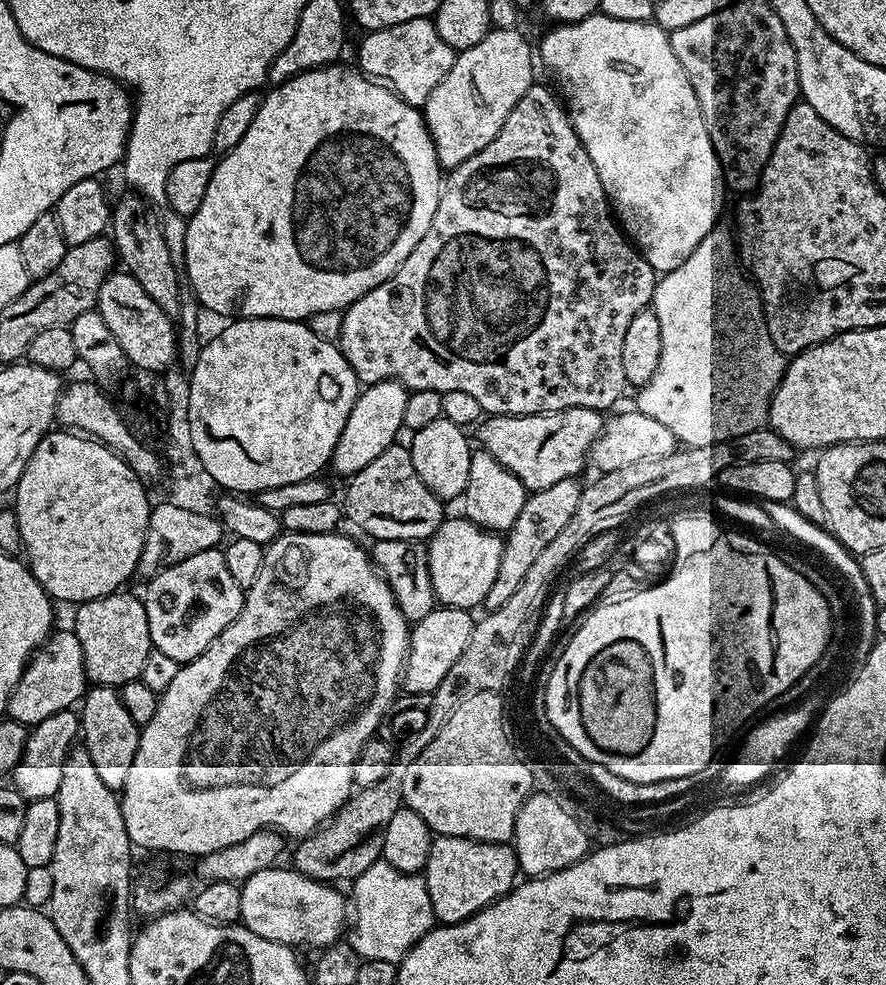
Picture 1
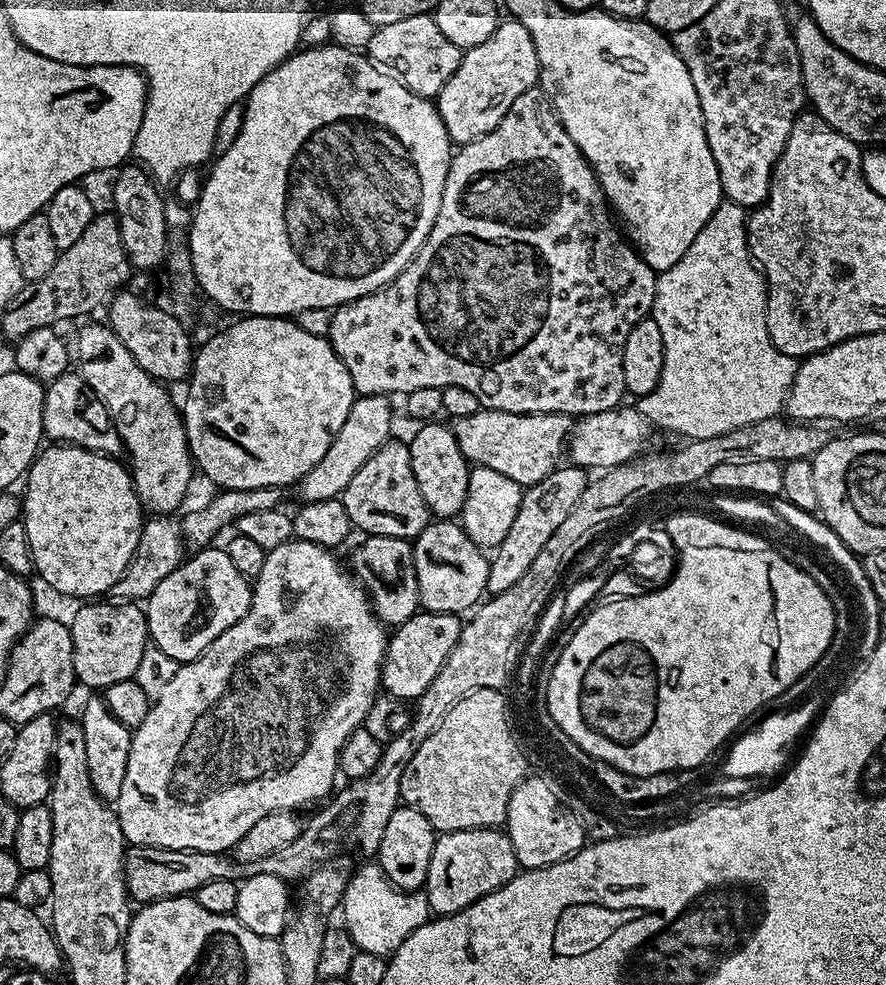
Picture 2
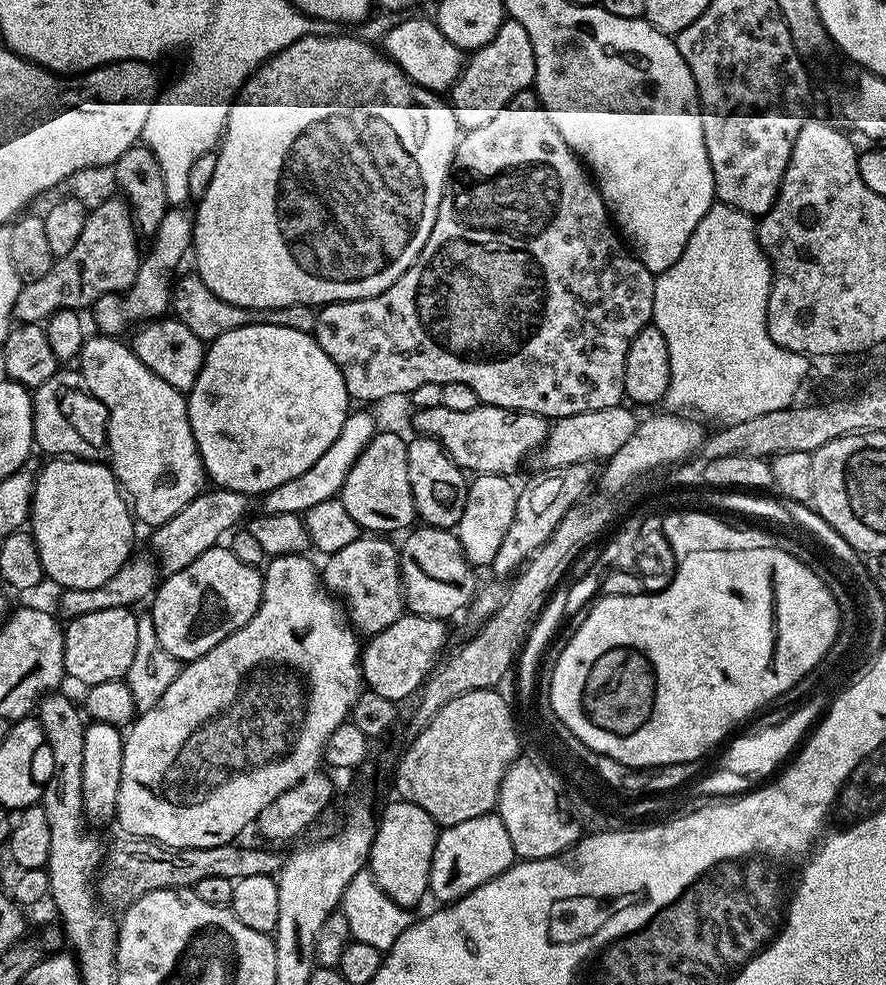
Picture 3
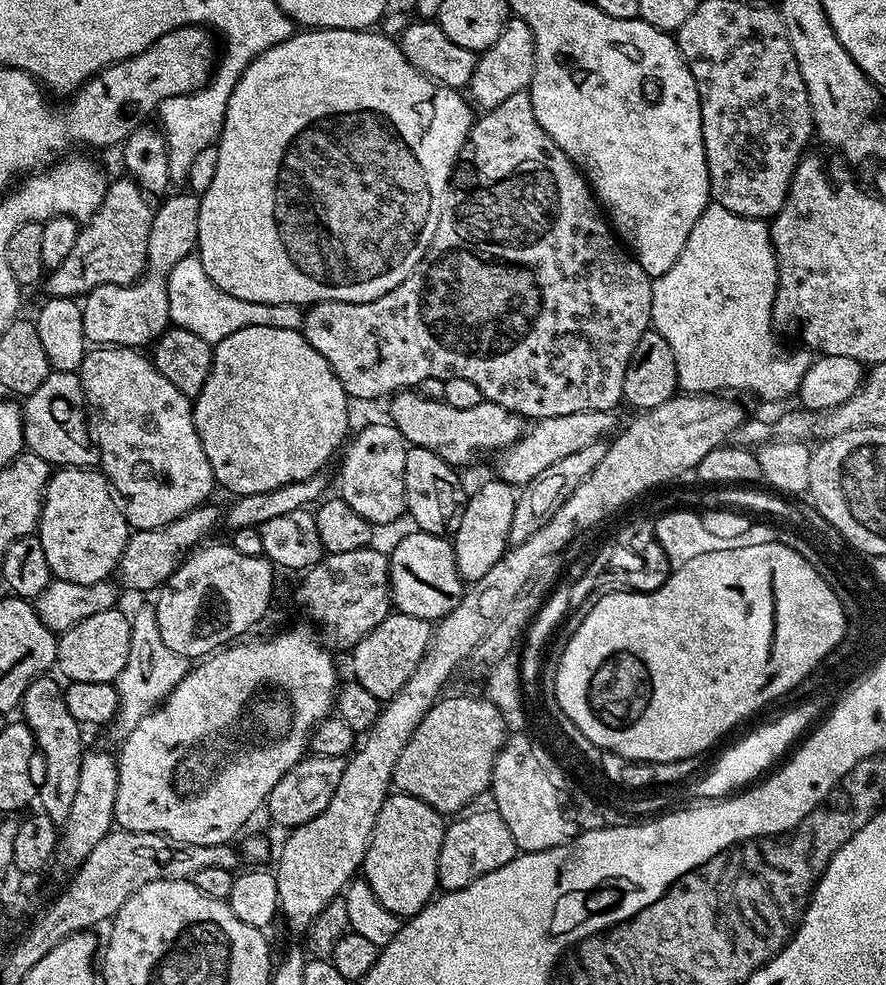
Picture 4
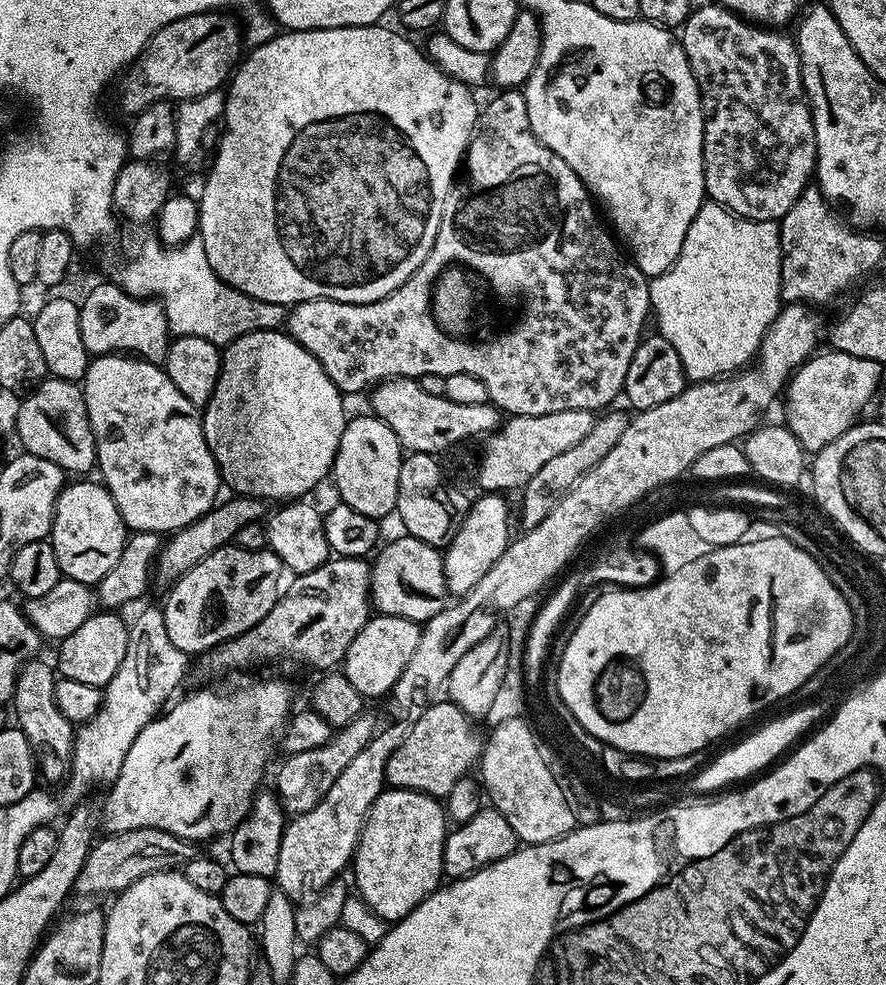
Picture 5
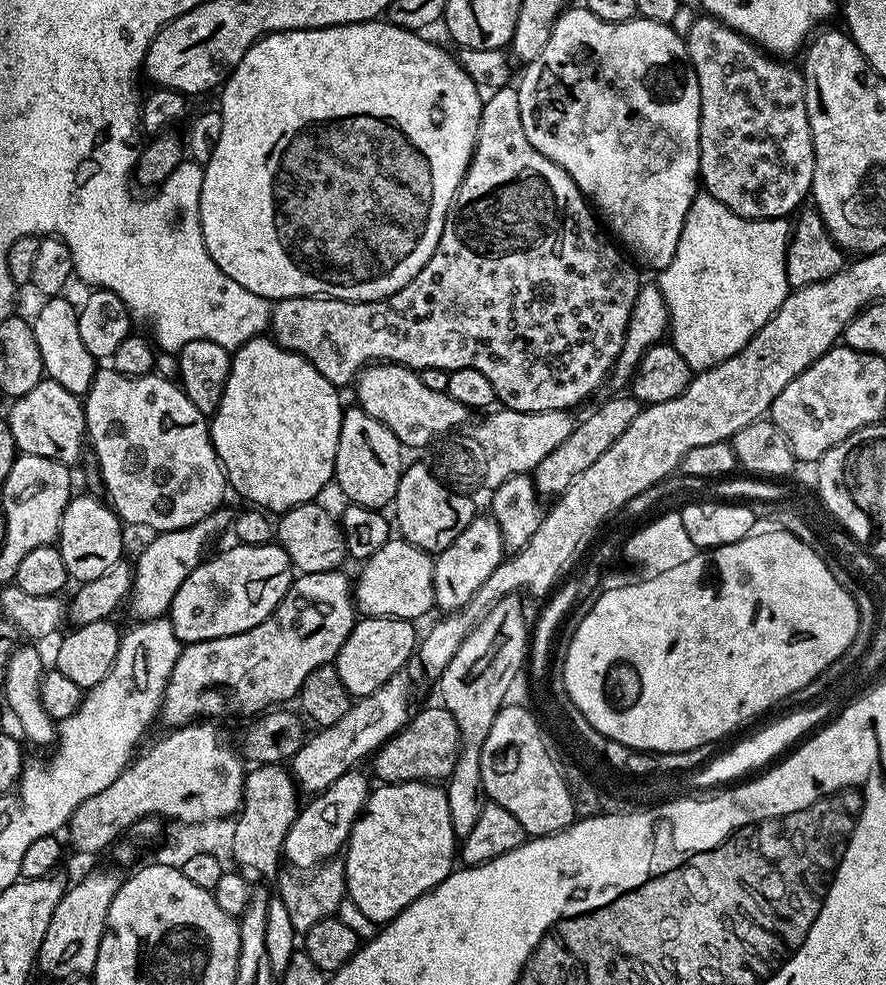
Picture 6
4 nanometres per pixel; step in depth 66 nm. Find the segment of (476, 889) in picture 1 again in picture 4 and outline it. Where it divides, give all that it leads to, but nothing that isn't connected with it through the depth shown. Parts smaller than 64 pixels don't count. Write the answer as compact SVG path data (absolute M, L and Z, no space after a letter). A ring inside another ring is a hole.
M495 810L471 812L453 819L456 821L453 824L451 821L444 829L436 879L437 885L444 892L462 890L470 886L470 882L482 878L482 874L490 874L490 870L506 866L506 862L510 862L518 855L516 839L514 834L510 834L510 826L502 822L502 814L498 814Z

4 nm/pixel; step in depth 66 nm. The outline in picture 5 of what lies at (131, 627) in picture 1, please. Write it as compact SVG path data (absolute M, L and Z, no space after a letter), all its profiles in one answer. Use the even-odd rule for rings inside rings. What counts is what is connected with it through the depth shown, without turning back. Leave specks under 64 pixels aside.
M98 610L70 638L59 641L60 653L54 659L59 675L66 680L86 682L86 686L103 689L118 674L118 666L122 666L122 658L126 658L129 625L124 624L123 615L112 610Z

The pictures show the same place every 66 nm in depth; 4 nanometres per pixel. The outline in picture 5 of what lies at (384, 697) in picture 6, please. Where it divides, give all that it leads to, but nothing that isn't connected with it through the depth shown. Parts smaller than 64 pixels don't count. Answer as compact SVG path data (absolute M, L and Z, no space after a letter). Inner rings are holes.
M371 715L359 716L345 728L339 729L329 740L326 746L318 746L318 750L302 750L283 757L284 765L276 772L276 786L274 792L279 797L280 804L285 813L292 816L301 816L306 810L314 810L322 798L326 798L326 790L334 786L334 781L346 766L358 755L358 750L372 741L374 727L372 728Z

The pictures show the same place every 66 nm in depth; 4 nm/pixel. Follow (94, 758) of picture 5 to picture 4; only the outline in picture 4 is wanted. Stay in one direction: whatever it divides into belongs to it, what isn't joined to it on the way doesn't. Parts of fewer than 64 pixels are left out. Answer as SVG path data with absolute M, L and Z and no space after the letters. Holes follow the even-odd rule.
M151 603L144 604L130 616L132 629L130 630L130 658L126 658L126 666L122 666L122 674L115 680L120 708L116 712L114 728L120 734L133 732L146 718L164 703L169 694L182 682L182 678L190 671L189 657L174 654L166 642L162 642L162 630L158 630L156 609Z

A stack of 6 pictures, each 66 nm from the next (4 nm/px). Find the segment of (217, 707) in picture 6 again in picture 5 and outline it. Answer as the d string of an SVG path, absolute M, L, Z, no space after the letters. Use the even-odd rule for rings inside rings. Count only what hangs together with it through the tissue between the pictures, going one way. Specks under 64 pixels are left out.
M342 556L329 558L325 564L318 566L318 570L310 570L306 574L296 576L293 584L283 589L276 605L250 630L238 634L235 640L224 640L215 648L203 653L205 660L216 672L227 673L229 670L244 670L247 664L255 660L276 660L279 656L289 656L308 668L332 670L343 661L346 650L350 650L350 642L358 638L358 630L366 626L370 618L370 593L372 590L372 569L367 559L359 556Z

